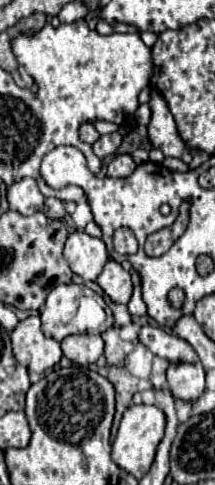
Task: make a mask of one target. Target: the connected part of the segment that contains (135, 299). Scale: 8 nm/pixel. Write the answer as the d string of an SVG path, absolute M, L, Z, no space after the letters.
M135 286L134 295L132 295L130 303L128 303L128 311L130 311L134 317L142 317L142 315L146 315L146 307L144 307L144 301L142 301L141 295L141 286Z

